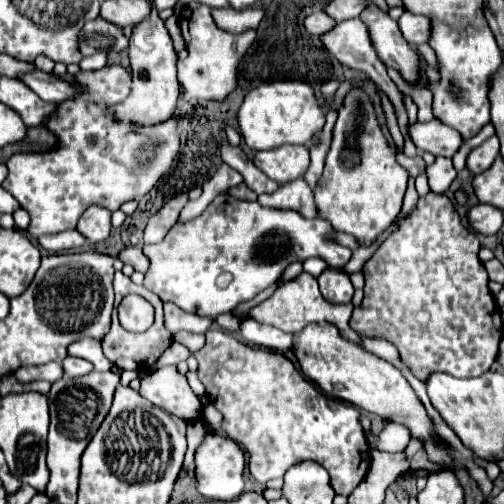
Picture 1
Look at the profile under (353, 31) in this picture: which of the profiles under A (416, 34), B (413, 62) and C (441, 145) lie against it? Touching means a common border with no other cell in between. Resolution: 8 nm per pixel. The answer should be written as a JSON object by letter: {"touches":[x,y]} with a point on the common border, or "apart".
{"A":"apart","B":{"touches":[372,42]},"C":{"touches":[412,139]}}

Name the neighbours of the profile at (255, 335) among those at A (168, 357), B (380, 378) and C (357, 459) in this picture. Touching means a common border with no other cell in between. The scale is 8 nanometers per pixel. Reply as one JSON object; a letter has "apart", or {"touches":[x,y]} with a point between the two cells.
{"A":"apart","B":{"touches":[292,342]},"C":{"touches":[260,346]}}

